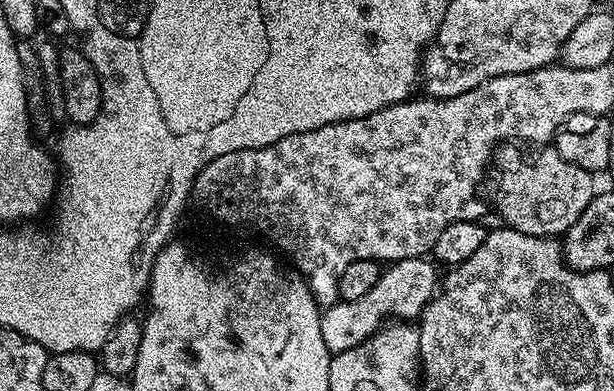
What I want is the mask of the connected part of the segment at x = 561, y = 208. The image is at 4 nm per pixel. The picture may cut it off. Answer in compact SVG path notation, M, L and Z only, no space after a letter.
M539 149L532 159L515 159L503 167L495 183L495 207L506 226L526 235L559 237L581 217L597 193L592 172L581 169L554 149Z

